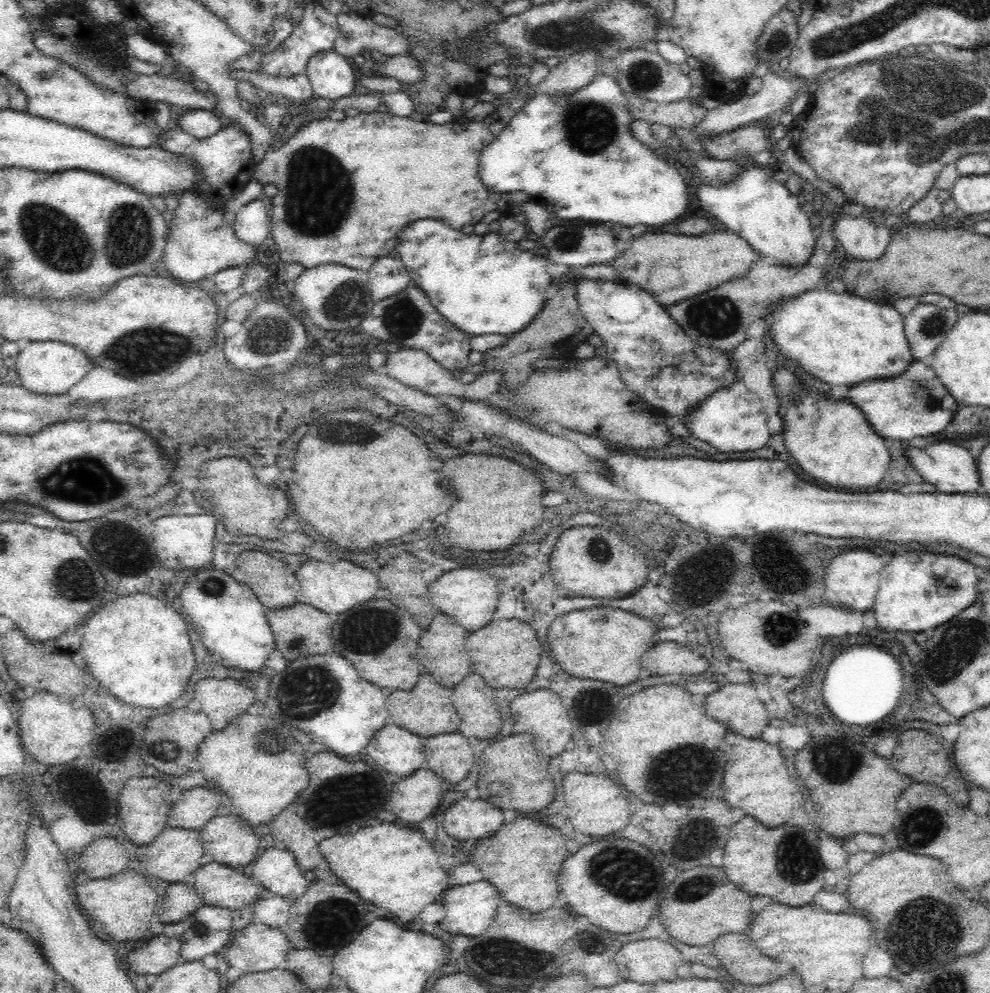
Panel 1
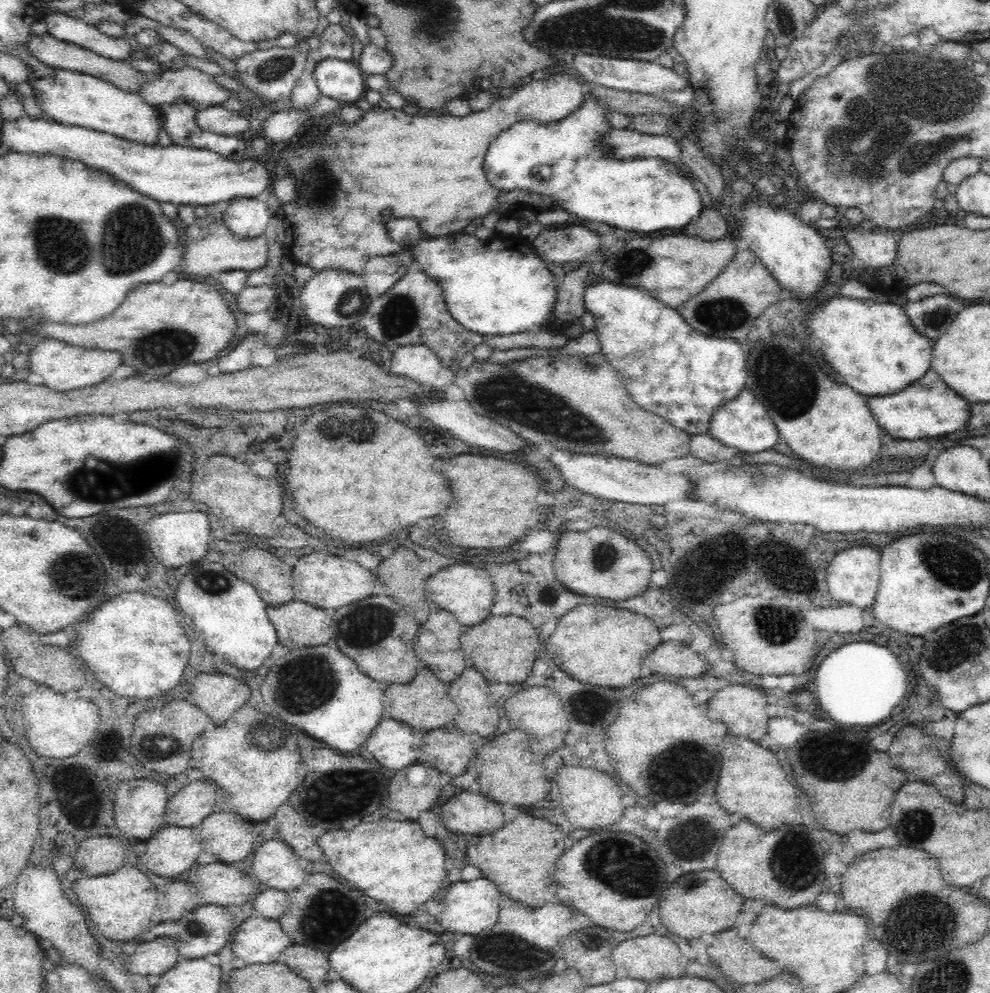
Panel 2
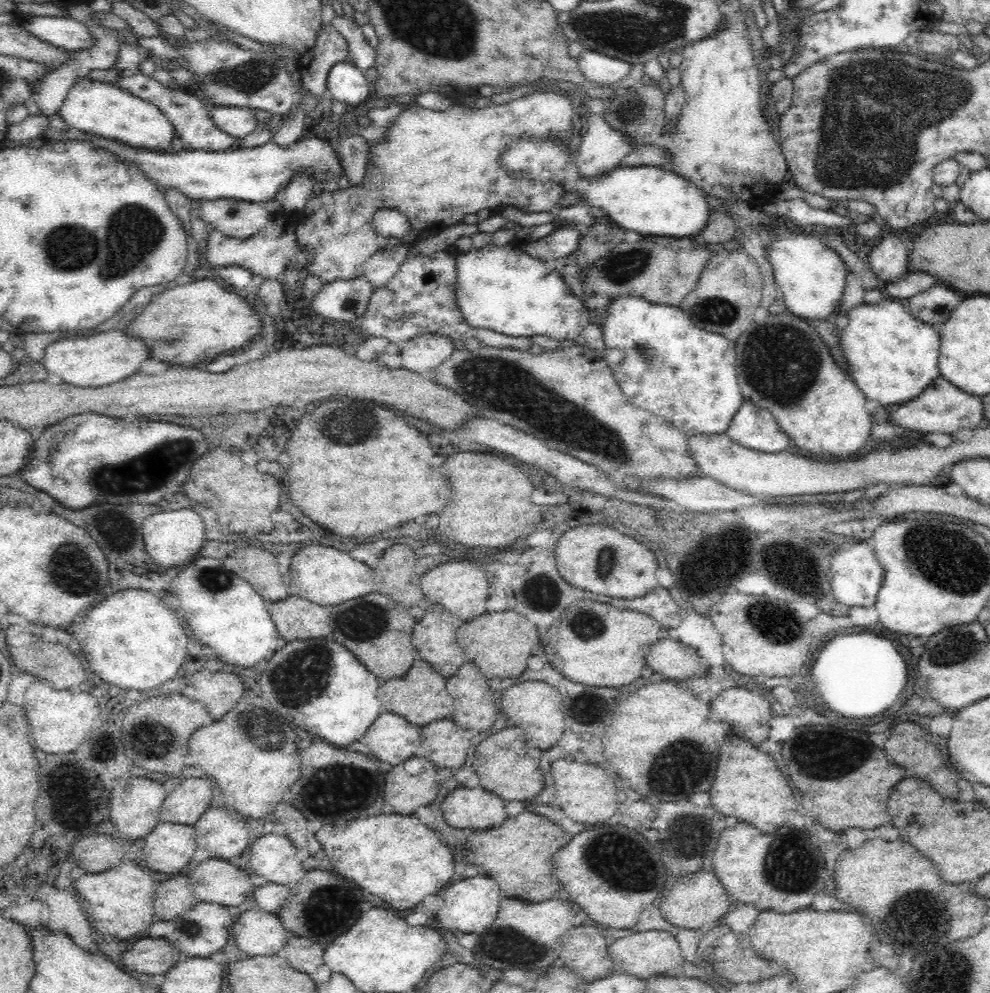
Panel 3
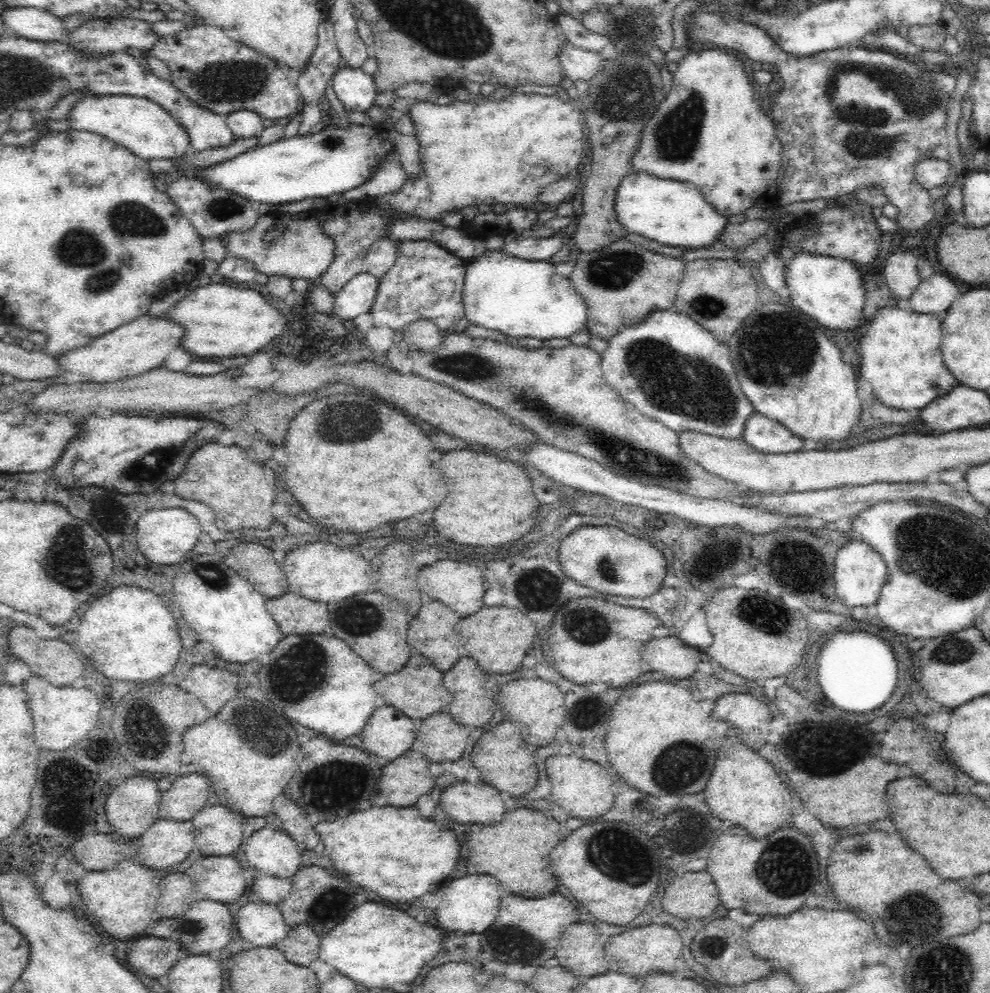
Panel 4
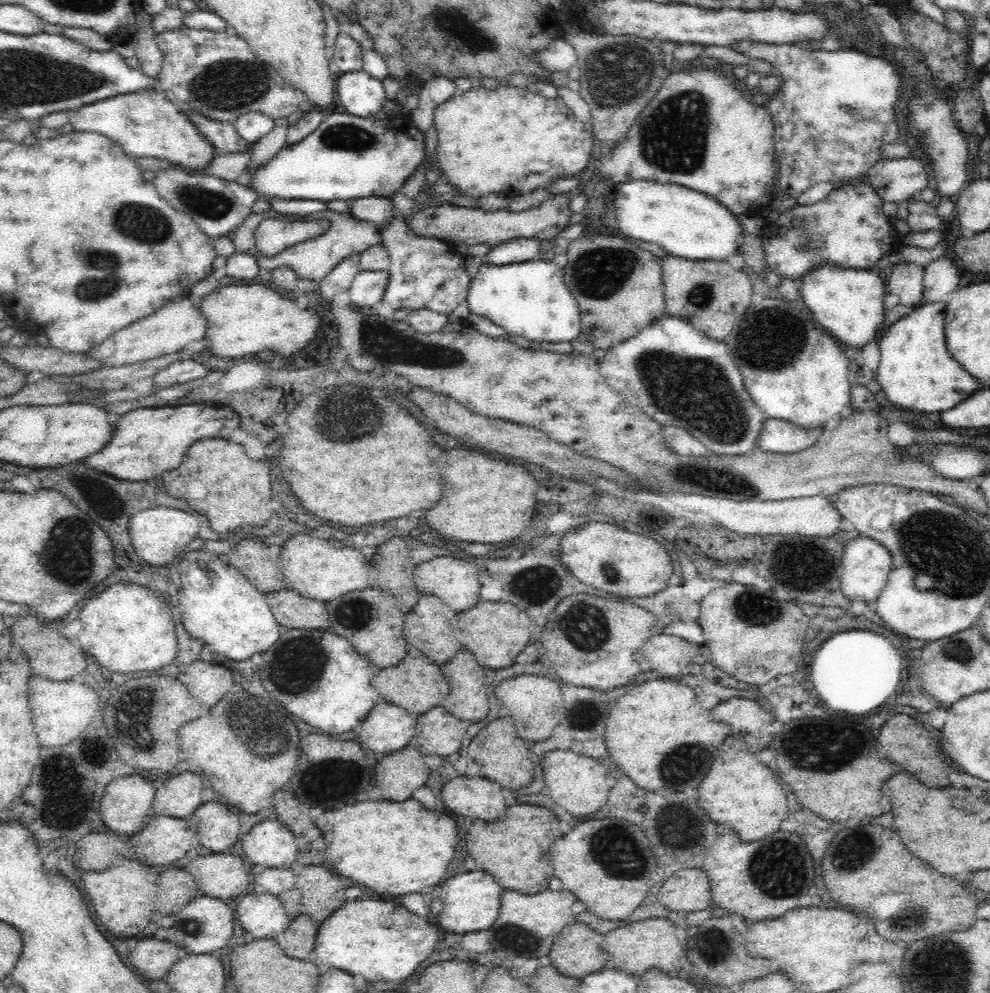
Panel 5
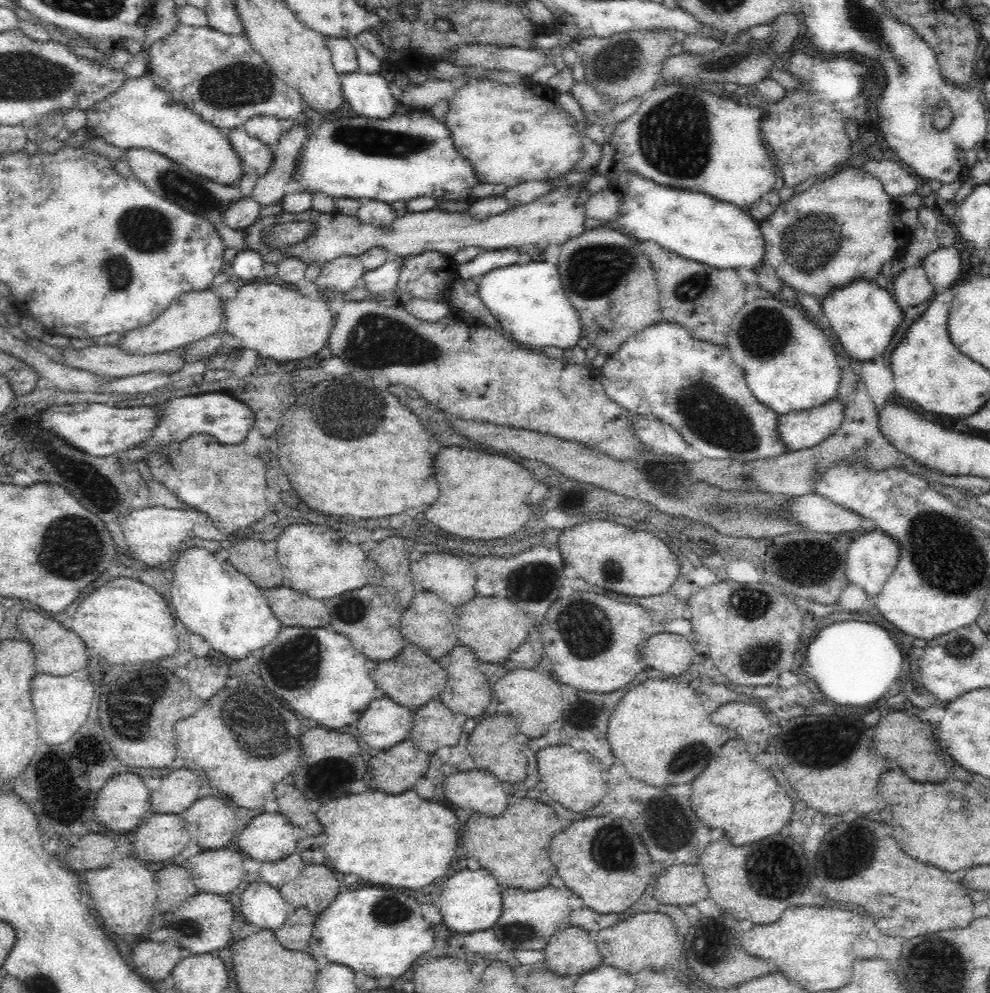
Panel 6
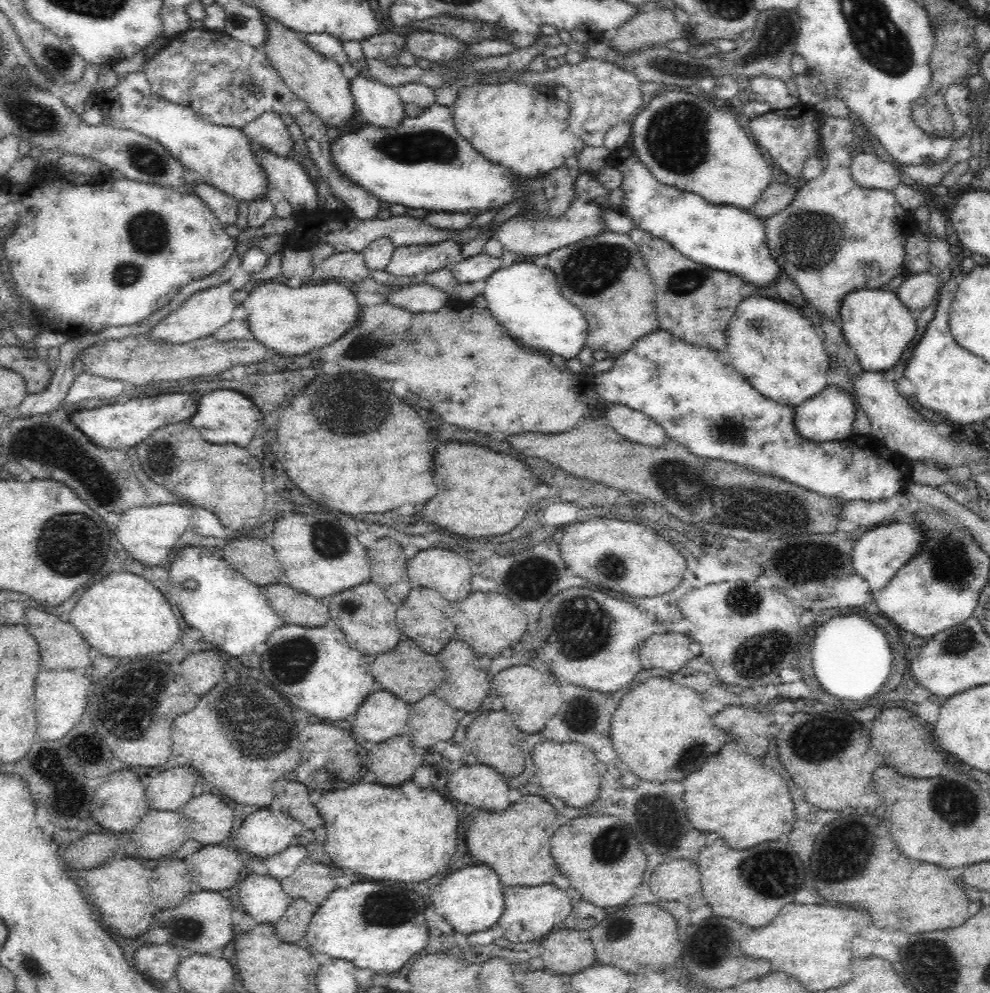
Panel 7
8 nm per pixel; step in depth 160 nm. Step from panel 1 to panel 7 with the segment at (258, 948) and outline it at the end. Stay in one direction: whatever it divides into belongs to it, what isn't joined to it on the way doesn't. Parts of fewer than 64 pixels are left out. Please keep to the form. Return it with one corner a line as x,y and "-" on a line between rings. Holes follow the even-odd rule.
251,874
238,892
244,912
257,924
278,922
291,900
282,890
281,881
268,875

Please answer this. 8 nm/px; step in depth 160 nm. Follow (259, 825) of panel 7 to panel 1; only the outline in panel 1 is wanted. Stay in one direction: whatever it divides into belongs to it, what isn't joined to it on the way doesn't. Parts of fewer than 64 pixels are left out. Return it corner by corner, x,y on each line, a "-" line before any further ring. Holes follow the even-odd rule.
276,847
268,848
260,855
249,873
272,894
290,902
301,897
311,883
300,871
294,854

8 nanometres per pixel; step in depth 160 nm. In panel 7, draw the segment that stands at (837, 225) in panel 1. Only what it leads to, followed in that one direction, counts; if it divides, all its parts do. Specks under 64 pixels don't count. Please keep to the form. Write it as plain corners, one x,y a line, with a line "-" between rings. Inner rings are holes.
912,273
901,282
897,296
912,313
917,314
926,309
932,300
938,298
938,288
940,282
936,274

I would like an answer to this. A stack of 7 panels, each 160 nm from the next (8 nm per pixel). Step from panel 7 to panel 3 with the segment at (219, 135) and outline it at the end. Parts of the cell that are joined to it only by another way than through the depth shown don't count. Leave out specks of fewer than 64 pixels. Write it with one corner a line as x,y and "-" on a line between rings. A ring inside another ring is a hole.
88,75
78,78
68,88
68,94
57,114
70,129
90,132
146,150
165,151
170,146
170,140
175,137
172,123
158,107
114,83
96,81

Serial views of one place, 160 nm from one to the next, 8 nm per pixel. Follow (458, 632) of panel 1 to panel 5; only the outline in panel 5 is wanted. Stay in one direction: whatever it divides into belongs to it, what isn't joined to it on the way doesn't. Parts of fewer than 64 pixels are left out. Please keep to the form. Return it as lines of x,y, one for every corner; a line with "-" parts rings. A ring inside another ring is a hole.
418,595
417,602
411,610
406,610
403,635
409,648
421,650
433,663
446,664
456,653
463,650
463,644
454,639
448,644
448,633
451,631
450,623
458,614
443,600
434,595

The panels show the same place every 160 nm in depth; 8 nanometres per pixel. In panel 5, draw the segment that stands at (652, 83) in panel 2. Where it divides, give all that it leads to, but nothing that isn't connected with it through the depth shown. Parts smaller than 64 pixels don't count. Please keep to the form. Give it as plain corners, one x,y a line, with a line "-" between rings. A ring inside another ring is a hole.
560,38
554,40
545,49
535,52
533,58
540,66
552,71
561,70
570,73
574,67
577,67
577,52
570,43

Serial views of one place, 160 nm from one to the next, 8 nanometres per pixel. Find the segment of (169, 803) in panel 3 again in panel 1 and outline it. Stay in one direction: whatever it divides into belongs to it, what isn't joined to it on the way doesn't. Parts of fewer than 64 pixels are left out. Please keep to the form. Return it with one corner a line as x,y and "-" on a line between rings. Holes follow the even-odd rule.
196,786
182,792
181,797
169,810
167,826
200,830
211,818
216,816
220,806
220,794
212,792
216,788

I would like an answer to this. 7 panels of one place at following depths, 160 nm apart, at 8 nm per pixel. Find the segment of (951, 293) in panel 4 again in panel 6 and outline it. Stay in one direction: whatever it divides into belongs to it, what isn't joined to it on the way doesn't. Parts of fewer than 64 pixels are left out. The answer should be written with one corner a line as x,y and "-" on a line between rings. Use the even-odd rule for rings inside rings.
954,246
940,248
928,257
925,257
920,266
925,271
925,276
932,283
935,293
944,292
944,289
956,287
956,280
960,276
962,266
960,266
960,254

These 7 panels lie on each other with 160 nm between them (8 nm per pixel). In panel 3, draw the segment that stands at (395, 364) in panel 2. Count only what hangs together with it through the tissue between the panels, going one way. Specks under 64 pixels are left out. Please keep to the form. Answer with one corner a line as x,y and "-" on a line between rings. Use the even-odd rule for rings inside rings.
430,333
415,336
400,344
400,366
410,372
431,376
454,351
455,345
448,337

